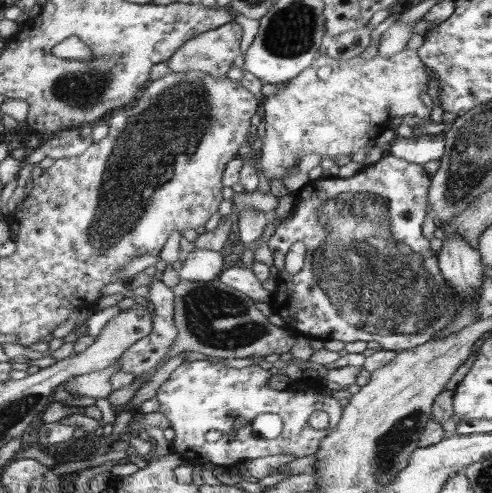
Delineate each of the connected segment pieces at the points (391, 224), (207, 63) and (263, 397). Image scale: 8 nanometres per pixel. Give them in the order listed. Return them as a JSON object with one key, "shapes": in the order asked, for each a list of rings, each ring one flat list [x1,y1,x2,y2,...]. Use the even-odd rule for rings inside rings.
{"shapes":[[[389,153,349,178,325,174,319,179,310,179,302,190,295,193,300,200,294,204,290,217,276,226,274,235,268,240,274,266,278,269,277,290,284,294,270,296,267,305,271,306,272,314,278,314,290,331,308,339,345,343,376,340,384,349,396,353,434,339,456,318,462,297,456,295,454,287,444,279,436,252,430,249,428,240,422,236,428,186,431,186,430,176,420,164],[294,242,304,242,306,255,304,267,293,276,285,270,285,256]],[[230,22,216,30,194,36,167,61,171,72,204,72,212,77,226,77,234,58,240,54,242,28]],[[209,360,184,361,170,374,168,380,157,390,155,397,160,402,160,412,170,421,175,436,171,440,171,452,182,457,192,465,214,464,235,467,248,460,277,454,292,454,298,458,310,456,319,450,323,438,336,428,342,418,342,406,338,399,323,392,326,382,321,377,292,382,283,390,270,388,270,371,251,365,244,368,232,368,223,363],[316,410,324,410,329,415,329,426,317,430,310,426,310,415],[230,412,236,412,244,420,246,434,236,440,228,440,226,433,236,422],[260,414,278,414,282,418,282,433,268,440,254,432,252,420],[218,430,223,437,215,442,206,439,206,432]]]}

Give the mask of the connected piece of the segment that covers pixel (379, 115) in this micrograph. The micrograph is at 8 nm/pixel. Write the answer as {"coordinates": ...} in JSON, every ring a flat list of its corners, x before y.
{"coordinates":[[405,49,391,58,376,56,366,60,360,55,337,60,326,54,319,54,312,64,300,75,286,82,278,92,264,97,264,112,262,113,266,125,266,138,261,148,260,163,268,182,273,178,283,180,285,174,293,166,300,164,303,155,318,153,323,158,341,158,344,154,354,154,383,135,387,130,388,122,394,118,414,115,424,119,430,117,432,111,422,101,422,94,428,93,427,67,417,54,417,50]]}

